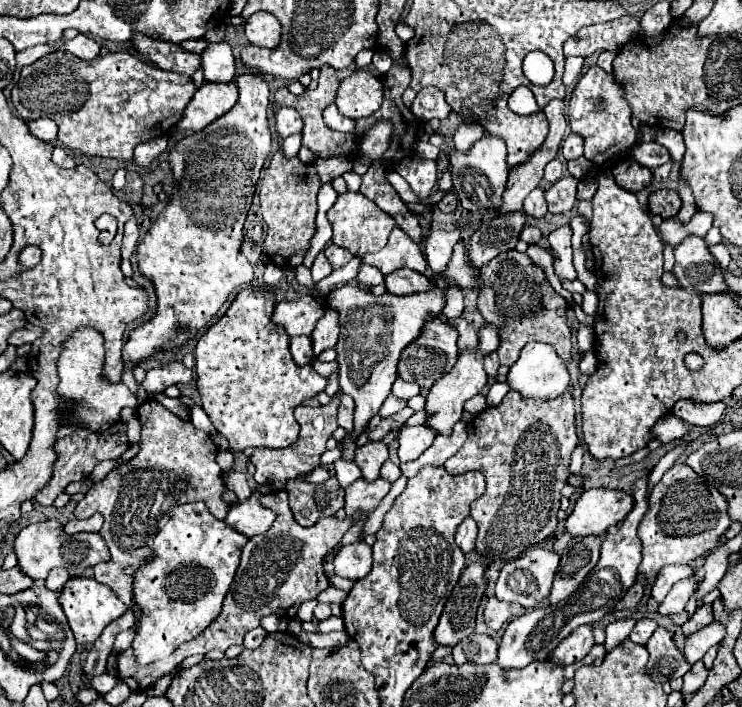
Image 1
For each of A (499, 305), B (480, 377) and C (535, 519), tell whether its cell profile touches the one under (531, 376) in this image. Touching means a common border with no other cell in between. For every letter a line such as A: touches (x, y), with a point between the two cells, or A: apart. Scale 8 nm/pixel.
A: touches (544, 343)
B: apart
C: touches (538, 398)

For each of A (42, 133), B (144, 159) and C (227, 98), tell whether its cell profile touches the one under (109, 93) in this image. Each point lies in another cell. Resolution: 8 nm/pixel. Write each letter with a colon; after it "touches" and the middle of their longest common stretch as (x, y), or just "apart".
A: touches (51, 120)
B: touches (146, 142)
C: touches (185, 108)

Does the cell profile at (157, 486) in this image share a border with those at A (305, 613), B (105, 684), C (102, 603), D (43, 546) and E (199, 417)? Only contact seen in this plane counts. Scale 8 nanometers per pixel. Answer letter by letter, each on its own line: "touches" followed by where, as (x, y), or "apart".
A: apart
B: touches (94, 675)
C: touches (116, 618)
D: touches (107, 548)
E: touches (200, 430)

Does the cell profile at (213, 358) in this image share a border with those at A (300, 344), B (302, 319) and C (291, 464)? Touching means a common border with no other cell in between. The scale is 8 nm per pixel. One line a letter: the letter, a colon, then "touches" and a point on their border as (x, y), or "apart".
A: touches (292, 358)
B: touches (278, 326)
C: touches (299, 429)

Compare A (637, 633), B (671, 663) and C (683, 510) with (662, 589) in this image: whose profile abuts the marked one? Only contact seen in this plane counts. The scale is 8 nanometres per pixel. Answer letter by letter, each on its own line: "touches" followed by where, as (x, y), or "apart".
A: apart
B: apart
C: touches (668, 565)

